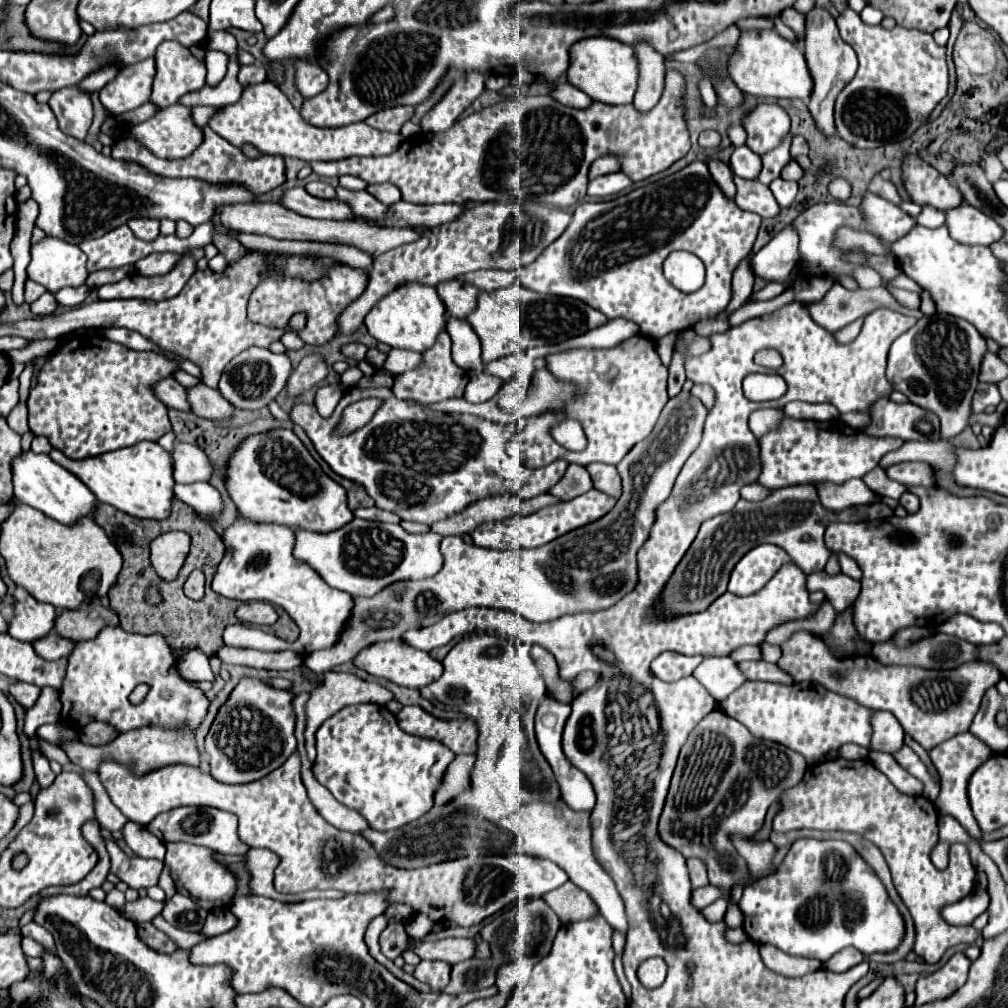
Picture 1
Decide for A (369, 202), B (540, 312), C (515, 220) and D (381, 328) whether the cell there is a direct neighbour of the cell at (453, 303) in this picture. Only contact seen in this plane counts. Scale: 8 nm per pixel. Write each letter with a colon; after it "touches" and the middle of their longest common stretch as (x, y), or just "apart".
A: apart
B: touches (475, 305)
C: touches (445, 279)
D: touches (441, 300)

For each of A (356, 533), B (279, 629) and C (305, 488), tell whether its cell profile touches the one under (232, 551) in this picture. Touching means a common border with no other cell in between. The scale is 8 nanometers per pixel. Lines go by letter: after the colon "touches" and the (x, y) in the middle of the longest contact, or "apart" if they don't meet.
A: touches (315, 569)
B: touches (292, 619)
C: touches (264, 522)

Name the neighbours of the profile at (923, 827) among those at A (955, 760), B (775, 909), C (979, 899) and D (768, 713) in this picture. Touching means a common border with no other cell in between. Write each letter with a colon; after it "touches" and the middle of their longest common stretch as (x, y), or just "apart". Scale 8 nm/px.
A: touches (935, 808)
B: touches (802, 838)
C: touches (953, 903)
D: touches (815, 763)

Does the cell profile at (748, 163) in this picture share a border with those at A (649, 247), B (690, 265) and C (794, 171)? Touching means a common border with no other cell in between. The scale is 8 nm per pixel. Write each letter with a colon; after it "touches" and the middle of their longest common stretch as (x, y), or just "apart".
A: apart
B: apart
C: apart

